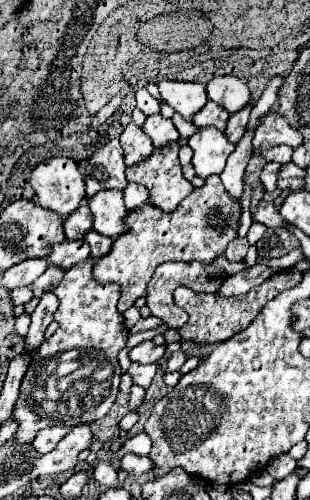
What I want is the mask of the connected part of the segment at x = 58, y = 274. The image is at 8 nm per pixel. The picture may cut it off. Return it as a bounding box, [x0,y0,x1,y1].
[32,266,64,298]

